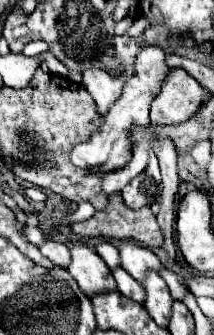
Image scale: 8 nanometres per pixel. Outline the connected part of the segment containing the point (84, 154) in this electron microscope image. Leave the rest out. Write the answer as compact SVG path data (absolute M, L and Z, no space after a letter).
M143 47L135 57L133 77L127 79L121 97L111 105L111 109L103 115L103 125L89 135L87 141L81 141L71 151L71 163L79 169L87 169L91 173L115 171L125 167L131 159L131 129L133 127L147 127L147 115L153 99L159 95L161 83L167 75L169 67L165 65L165 53L159 47Z

